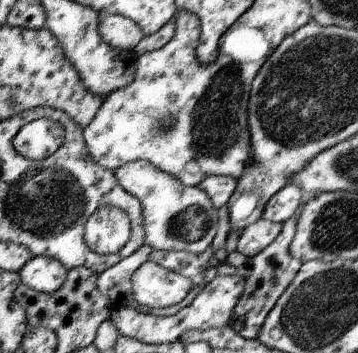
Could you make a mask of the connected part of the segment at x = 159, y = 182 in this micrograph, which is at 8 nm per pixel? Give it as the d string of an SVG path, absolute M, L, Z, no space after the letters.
M146 160L129 162L118 167L116 174L122 187L142 202L145 211L145 243L149 247L195 254L210 247L219 227L218 208L201 187L187 186Z

